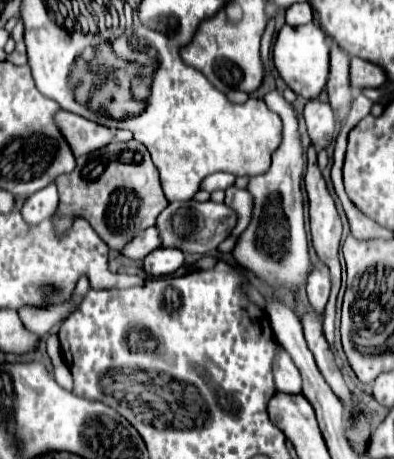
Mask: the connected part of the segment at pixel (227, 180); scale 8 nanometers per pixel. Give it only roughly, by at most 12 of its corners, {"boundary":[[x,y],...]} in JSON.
{"boundary":[[212,173],[200,189],[212,193],[216,189],[228,189],[234,183],[230,173]]}

